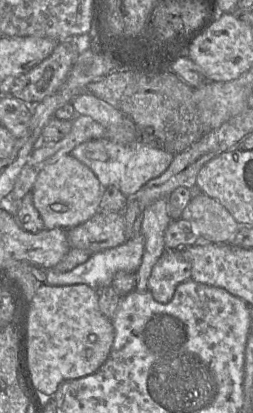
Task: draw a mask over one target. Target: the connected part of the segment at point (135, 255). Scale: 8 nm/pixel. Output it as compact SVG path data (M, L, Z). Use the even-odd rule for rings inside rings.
M140 234L114 248L94 253L86 262L67 272L47 269L46 285L85 284L94 290L112 285L117 272L136 273L142 260L145 239Z

